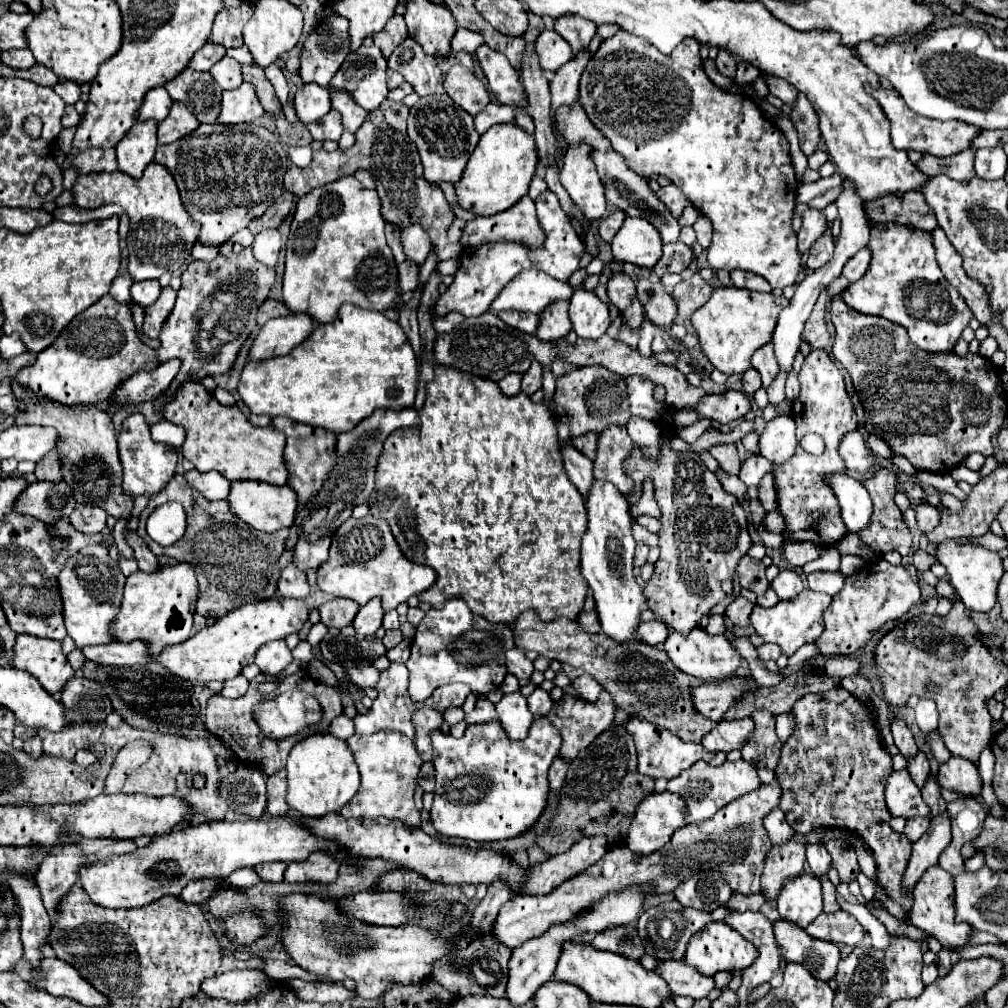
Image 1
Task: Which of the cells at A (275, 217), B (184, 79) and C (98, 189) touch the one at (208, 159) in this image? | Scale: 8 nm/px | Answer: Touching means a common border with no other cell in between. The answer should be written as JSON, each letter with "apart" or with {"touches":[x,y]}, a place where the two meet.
{"A":{"touches":[266,209]},"B":{"touches":[209,124]},"C":{"touches":[181,196]}}

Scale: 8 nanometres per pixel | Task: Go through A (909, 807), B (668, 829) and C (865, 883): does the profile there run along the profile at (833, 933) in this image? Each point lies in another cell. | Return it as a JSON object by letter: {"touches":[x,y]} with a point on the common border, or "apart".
{"A":"apart","B":"apart","C":"apart"}

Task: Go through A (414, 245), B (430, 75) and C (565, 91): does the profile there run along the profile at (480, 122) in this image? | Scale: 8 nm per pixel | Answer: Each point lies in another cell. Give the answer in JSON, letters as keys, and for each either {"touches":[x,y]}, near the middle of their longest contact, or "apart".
{"A":"apart","B":"apart","C":"apart"}

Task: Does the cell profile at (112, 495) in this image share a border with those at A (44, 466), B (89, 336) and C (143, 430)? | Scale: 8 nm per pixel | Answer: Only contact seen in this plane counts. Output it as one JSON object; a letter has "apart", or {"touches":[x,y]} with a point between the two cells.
{"A":{"touches":[60,462]},"B":{"touches":[39,393]},"C":{"touches":[122,469]}}

